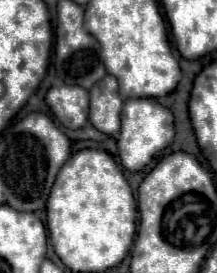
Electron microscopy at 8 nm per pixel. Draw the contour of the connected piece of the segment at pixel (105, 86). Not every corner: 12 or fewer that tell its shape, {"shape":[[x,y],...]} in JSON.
{"shape":[[106,75],[90,89],[90,123],[116,137],[122,99]]}

